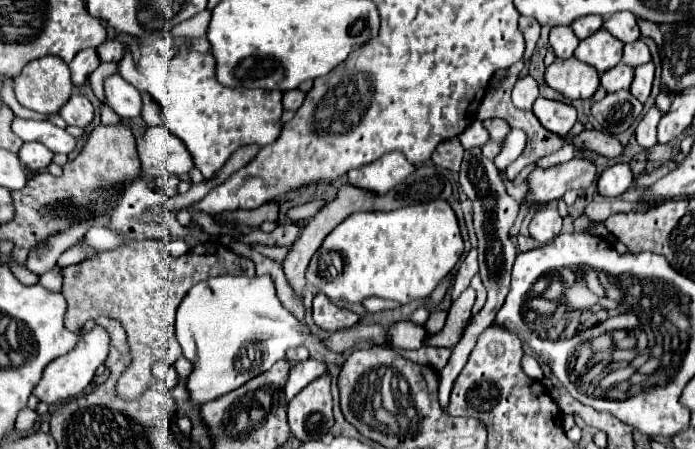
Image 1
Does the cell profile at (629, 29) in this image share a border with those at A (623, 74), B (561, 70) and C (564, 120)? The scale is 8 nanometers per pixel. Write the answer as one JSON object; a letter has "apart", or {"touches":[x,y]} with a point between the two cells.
{"A":"apart","B":"apart","C":"apart"}

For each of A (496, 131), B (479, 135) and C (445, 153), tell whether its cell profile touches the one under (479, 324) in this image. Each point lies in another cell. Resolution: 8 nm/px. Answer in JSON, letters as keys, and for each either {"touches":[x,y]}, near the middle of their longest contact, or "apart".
{"A":{"touches":[485,155]},"B":{"touches":[472,147]},"C":{"touches":[461,161]}}

